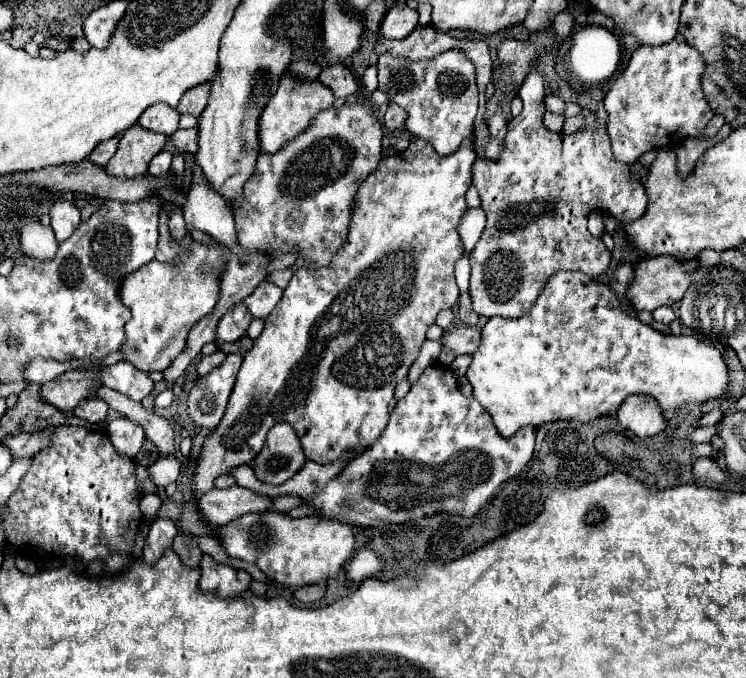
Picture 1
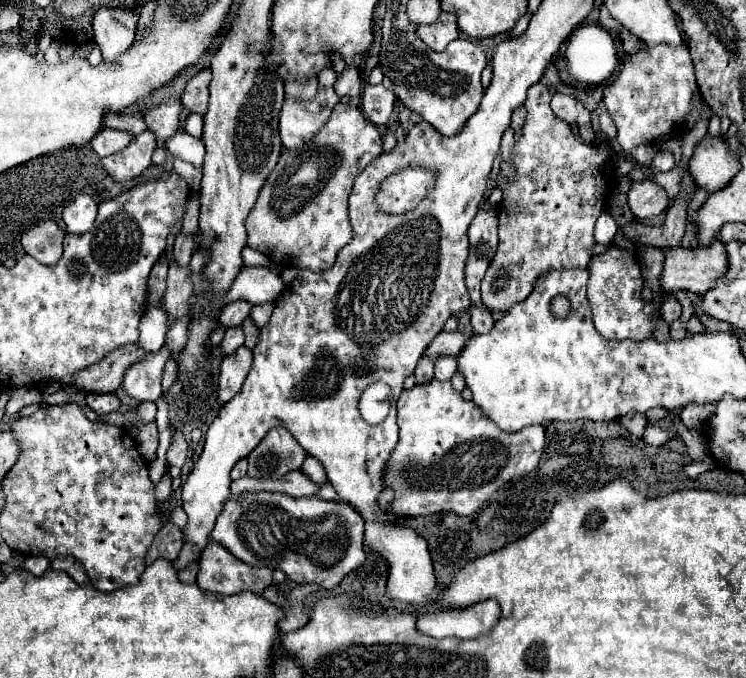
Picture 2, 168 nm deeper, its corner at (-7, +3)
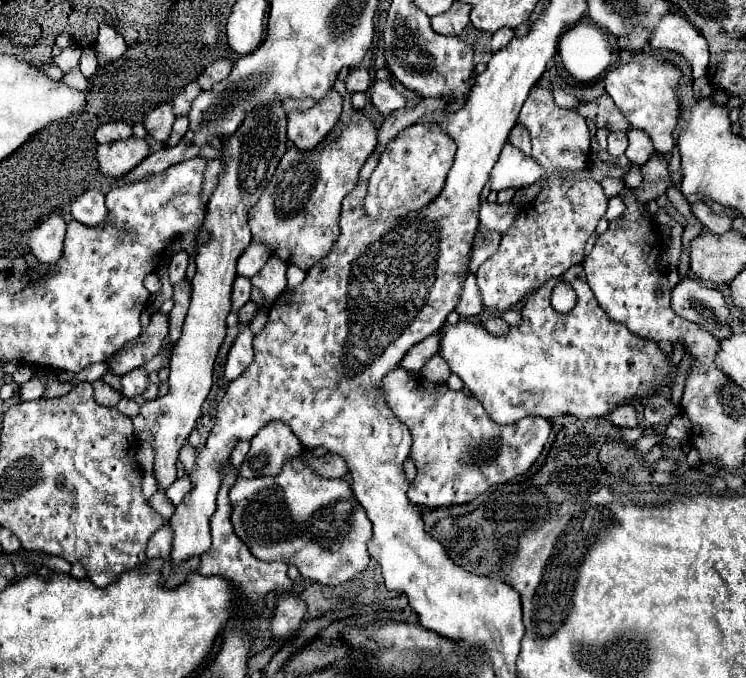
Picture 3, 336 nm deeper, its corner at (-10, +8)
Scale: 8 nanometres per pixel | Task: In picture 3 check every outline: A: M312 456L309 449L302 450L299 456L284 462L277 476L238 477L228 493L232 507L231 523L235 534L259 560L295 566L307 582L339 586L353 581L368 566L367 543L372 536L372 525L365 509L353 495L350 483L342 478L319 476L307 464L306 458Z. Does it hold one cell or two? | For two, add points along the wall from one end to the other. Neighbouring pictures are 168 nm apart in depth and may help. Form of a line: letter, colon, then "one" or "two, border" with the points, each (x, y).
A: one

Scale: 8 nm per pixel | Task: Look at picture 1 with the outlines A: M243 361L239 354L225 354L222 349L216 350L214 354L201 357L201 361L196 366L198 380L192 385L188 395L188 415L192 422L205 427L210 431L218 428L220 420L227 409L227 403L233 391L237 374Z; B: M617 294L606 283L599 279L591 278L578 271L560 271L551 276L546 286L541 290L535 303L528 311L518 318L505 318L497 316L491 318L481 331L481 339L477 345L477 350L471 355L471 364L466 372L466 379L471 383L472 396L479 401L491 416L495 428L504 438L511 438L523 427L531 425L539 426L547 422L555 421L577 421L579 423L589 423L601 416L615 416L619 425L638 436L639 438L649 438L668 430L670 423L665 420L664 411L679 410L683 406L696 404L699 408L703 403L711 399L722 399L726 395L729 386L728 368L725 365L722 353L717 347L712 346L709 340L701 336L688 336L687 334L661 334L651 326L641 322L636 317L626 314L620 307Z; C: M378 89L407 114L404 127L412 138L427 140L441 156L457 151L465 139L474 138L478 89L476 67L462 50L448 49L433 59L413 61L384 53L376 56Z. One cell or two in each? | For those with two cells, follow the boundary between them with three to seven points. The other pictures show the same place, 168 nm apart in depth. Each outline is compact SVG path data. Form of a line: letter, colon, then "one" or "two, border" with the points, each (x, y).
A: two, border (228, 355), (213, 369), (199, 377)
B: two, border (663, 411), (649, 395), (630, 394), (620, 404), (615, 415)
C: one

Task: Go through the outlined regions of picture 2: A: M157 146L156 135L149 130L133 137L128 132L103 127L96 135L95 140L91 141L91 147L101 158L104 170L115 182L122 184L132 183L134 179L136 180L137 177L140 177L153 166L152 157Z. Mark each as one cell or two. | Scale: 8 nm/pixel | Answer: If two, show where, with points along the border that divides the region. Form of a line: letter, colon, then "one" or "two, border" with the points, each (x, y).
A: two, border (133, 137), (118, 152), (101, 158)

